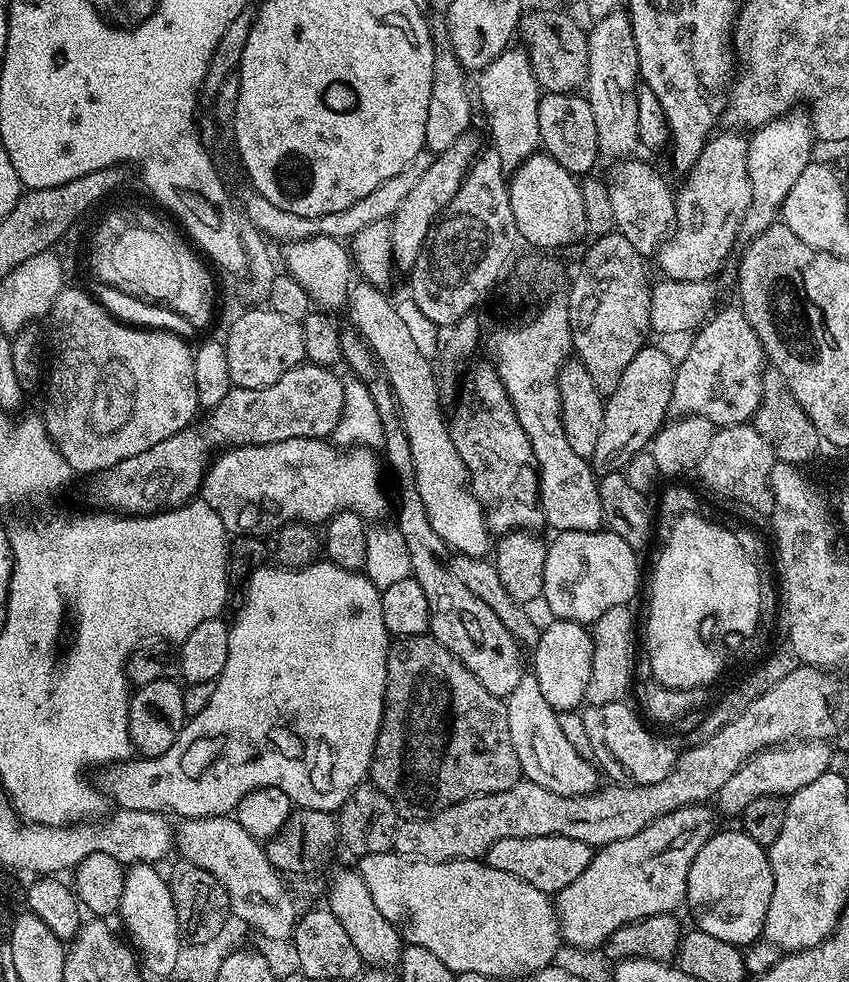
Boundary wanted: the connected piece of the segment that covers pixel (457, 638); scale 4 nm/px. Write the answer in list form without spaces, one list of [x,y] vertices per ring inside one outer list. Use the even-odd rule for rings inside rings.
[[[355,330],[341,331],[342,360],[355,379],[360,380],[370,390],[370,398],[374,398],[374,406],[378,406],[378,418],[382,418],[384,442],[382,456],[392,467],[396,475],[396,492],[400,495],[400,513],[394,520],[402,538],[406,542],[406,550],[410,550],[411,579],[422,586],[428,603],[428,626],[430,635],[450,650],[454,658],[458,658],[490,690],[490,694],[506,698],[514,690],[519,679],[526,673],[526,660],[520,657],[521,644],[510,634],[510,630],[499,621],[490,607],[481,598],[466,590],[461,579],[451,572],[446,561],[449,559],[449,549],[434,534],[434,526],[430,526],[430,518],[426,518],[426,506],[422,506],[422,498],[418,494],[416,475],[414,474],[414,454],[410,454],[410,438],[406,438],[404,424],[400,420],[400,413],[396,407],[396,395],[392,393],[390,382],[386,378],[380,360],[372,352],[372,347],[364,341],[363,336]]]

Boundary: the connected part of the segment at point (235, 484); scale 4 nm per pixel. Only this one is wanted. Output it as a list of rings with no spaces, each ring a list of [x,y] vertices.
[[[327,439],[241,444],[221,451],[211,461],[202,498],[222,518],[229,533],[241,536],[272,534],[293,522],[320,526],[338,510],[356,512],[365,521],[376,522],[388,508],[380,489],[380,464],[382,468],[381,457],[373,449],[357,446],[343,452]]]

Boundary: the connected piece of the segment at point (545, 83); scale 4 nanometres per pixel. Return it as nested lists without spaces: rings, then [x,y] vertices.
[[[525,11],[520,18],[518,36],[524,39],[523,47],[544,92],[576,92],[587,85],[590,59],[588,32],[580,29],[574,17],[564,12]]]

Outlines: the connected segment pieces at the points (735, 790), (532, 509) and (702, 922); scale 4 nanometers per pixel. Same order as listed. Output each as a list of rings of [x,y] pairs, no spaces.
[[[797,740],[791,744],[778,744],[775,748],[762,749],[751,756],[722,786],[718,797],[721,810],[736,818],[746,810],[746,806],[750,806],[750,802],[754,802],[754,798],[787,798],[802,790],[802,786],[810,786],[810,782],[822,778],[822,774],[833,767],[832,746],[827,740]]]
[[[487,367],[474,369],[465,378],[464,385],[460,388],[461,404],[450,412],[448,433],[454,446],[458,446],[458,454],[462,454],[462,462],[466,462],[468,482],[482,506],[489,533],[543,529],[545,522],[544,511],[540,509],[540,478],[530,438],[526,438],[522,422],[518,422],[518,416],[514,414],[514,406],[506,394],[506,386],[502,386],[500,375],[496,373],[495,367]]]
[[[742,830],[735,831],[713,832],[711,838],[702,846],[702,850],[698,850],[688,875],[686,908],[692,911],[692,916],[696,919],[695,927],[699,931],[714,934],[714,938],[722,938],[722,942],[751,946],[764,935],[766,910],[770,910],[770,894],[774,894],[774,874],[768,861],[768,848],[754,842],[754,838],[750,838]]]

